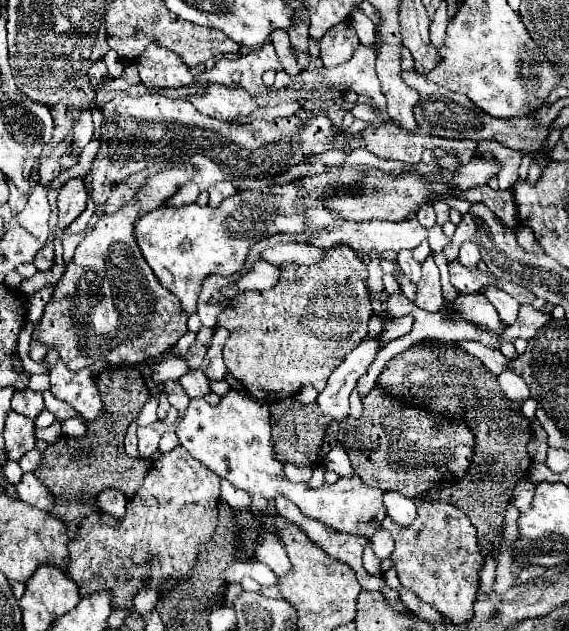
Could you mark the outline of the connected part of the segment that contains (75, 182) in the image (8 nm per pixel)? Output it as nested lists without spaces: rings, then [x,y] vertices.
[[[74,177],[66,181],[58,195],[58,229],[66,229],[84,209],[86,209],[86,191],[82,179]]]

